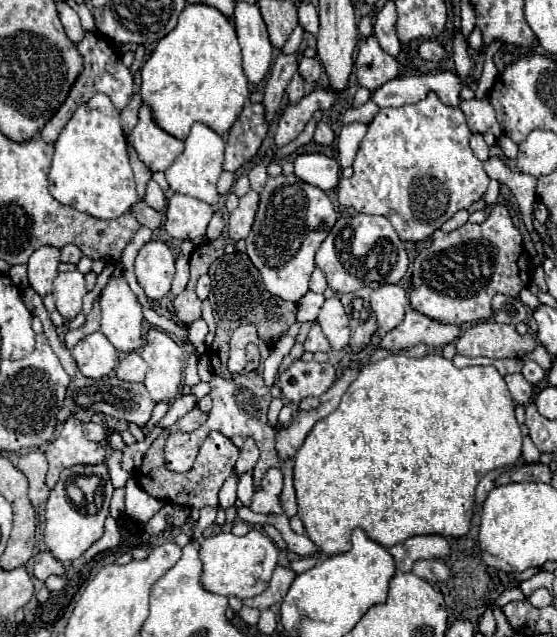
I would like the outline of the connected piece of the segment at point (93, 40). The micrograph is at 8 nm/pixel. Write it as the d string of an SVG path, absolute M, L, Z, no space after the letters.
M87 32L85 34L85 38L77 44L77 50L81 52L81 56L83 56L83 60L85 60L85 70L81 72L81 76L77 78L77 82L75 82L75 86L71 88L71 92L69 92L69 96L67 96L67 100L65 100L65 104L59 108L59 112L45 124L45 128L41 130L41 138L45 140L45 142L49 142L49 144L53 144L55 140L57 140L57 136L61 134L61 130L63 130L63 126L67 124L67 120L71 118L71 114L79 108L79 104L83 104L83 102L89 102L95 94L107 94L109 98L111 98L111 102L115 104L115 108L117 110L123 110L127 104L129 104L129 100L131 100L131 96L133 96L133 74L131 74L131 70L127 68L127 66L123 66L123 62L119 62L119 54L115 52L115 48L113 48L113 44L105 38L105 36L101 36L101 34L91 34L91 32Z

